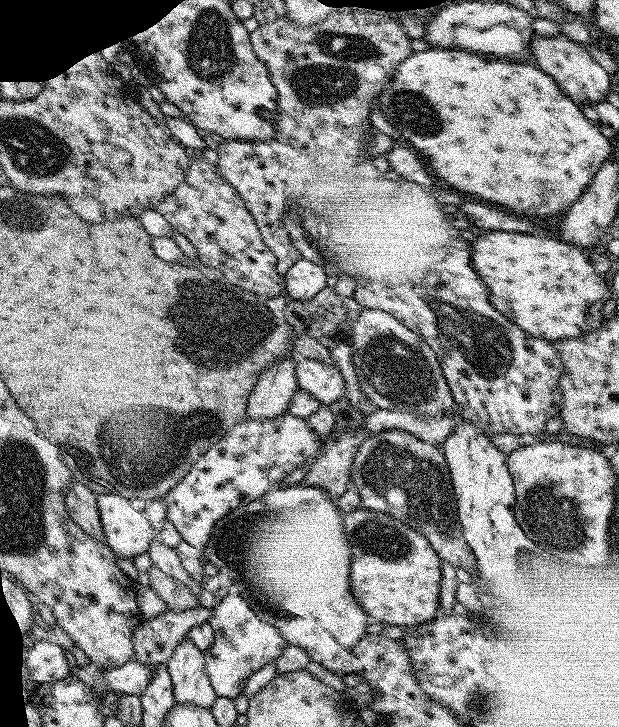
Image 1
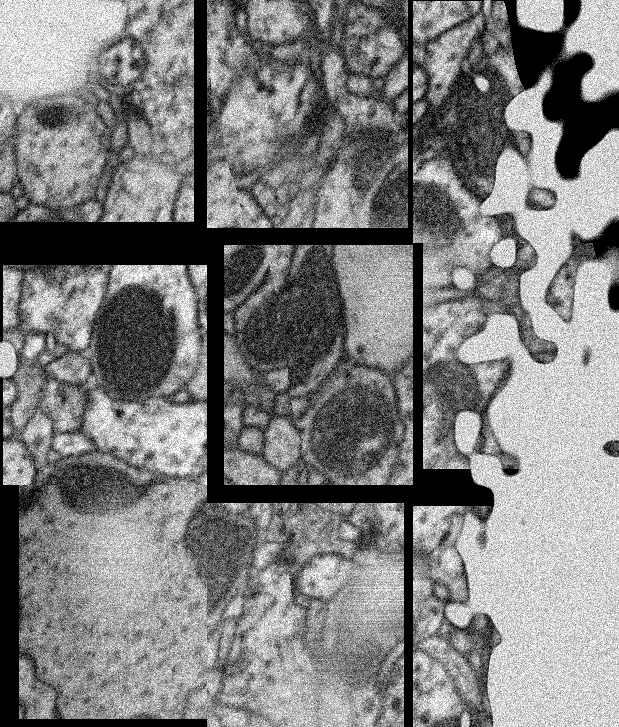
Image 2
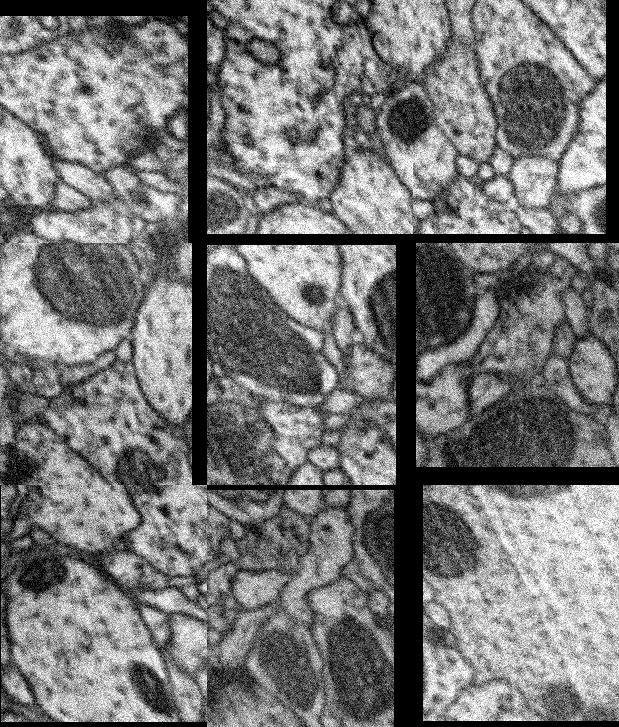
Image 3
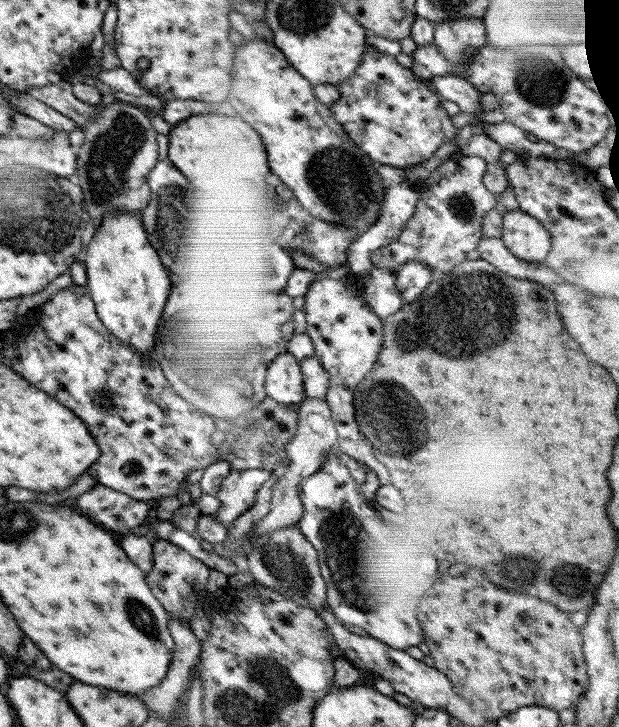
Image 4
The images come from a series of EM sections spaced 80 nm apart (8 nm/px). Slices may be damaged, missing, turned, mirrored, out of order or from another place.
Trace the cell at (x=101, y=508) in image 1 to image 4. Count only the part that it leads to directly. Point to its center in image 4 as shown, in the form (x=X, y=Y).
(x=527, y=239)

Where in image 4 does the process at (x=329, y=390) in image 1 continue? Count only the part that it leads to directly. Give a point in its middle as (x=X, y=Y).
(x=284, y=384)

